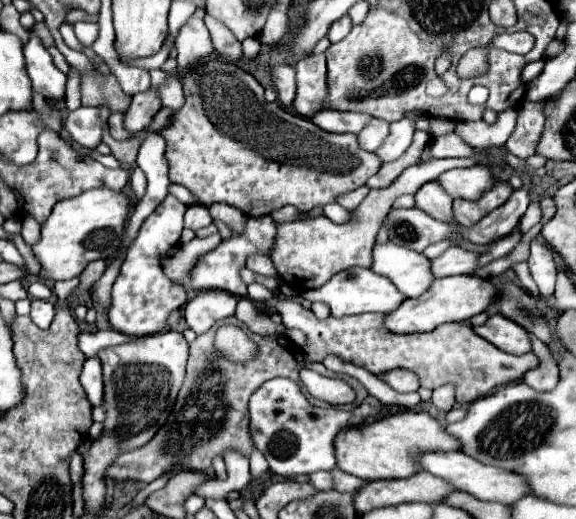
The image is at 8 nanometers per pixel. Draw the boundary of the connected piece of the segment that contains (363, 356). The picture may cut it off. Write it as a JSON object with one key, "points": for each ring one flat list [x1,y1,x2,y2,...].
{"points":[[275,296,267,300,265,306,275,306,283,316,285,328,299,328,305,332,305,362,323,362,325,356,333,354,345,362,355,366,363,366,373,374,387,372,393,368,405,368,419,376,421,386,439,388,445,382,457,386,457,404,471,404,473,400,487,396,497,386,519,380,527,370,537,366,537,356,527,352,523,356,507,354,495,348,485,338,477,336,469,324,451,322,441,324,431,332,415,332,415,334,395,334,383,322,385,314,365,314,365,316,327,316,319,320,309,308,303,308,299,302,293,302,283,296]]}

